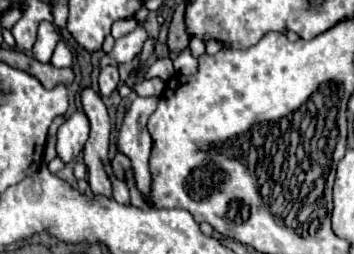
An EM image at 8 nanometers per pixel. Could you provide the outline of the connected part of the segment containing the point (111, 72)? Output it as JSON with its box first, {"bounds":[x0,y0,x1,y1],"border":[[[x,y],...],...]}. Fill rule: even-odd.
{"bounds":[98,66,118,96],"border":[[[104,66],[102,70],[100,70],[100,80],[98,80],[98,84],[100,84],[100,94],[102,96],[108,96],[108,94],[112,94],[114,90],[116,90],[116,86],[118,86],[118,68],[116,66]]]}

